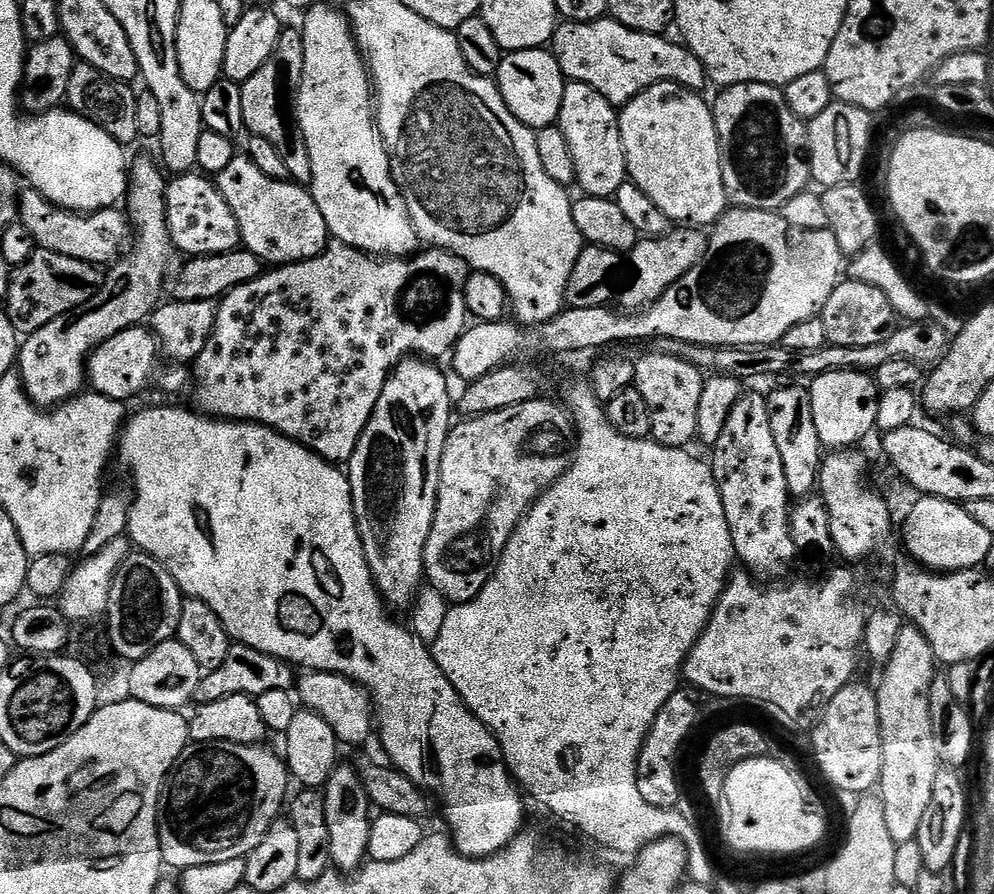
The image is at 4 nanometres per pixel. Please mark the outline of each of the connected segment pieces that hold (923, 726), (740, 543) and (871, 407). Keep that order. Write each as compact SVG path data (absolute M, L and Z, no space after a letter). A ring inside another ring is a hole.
M905 626L898 634L898 643L894 646L894 654L882 668L884 677L880 680L880 688L875 689L878 702L878 718L882 734L882 774L878 785L878 795L882 802L882 810L886 814L886 827L890 829L890 838L896 845L915 840L918 826L922 826L922 817L930 806L930 794L934 794L934 778L942 771L940 755L934 750L934 730L930 726L930 698L928 691L932 679L938 675L938 661L930 642L915 626Z
M745 391L740 395L710 452L712 473L720 488L722 510L726 510L726 526L730 526L736 560L744 563L741 565L761 582L783 581L798 553L794 538L790 538L786 470L782 470L782 454L778 454L774 430L770 430L767 399L756 392Z
M823 372L810 384L814 426L818 426L818 438L828 450L848 450L876 428L878 418L878 400L881 391L876 387L875 379L866 372Z

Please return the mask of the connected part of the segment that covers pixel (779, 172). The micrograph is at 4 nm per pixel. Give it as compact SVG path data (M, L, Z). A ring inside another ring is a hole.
M735 84L723 89L721 96L714 100L712 113L718 130L718 142L720 143L720 161L722 162L722 182L726 186L726 194L729 201L738 208L753 208L754 210L766 210L767 212L780 212L794 198L794 194L805 191L810 184L810 173L808 170L808 154L806 151L806 124L786 106L783 87L774 84Z

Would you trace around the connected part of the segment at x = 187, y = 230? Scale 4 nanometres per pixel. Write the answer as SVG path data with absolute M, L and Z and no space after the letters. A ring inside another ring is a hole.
M193 170L183 174L176 174L168 180L166 190L166 222L170 230L173 249L177 253L185 252L185 257L194 256L217 256L223 252L234 252L241 247L240 227L238 218L234 218L234 210L222 198L222 194L216 189L215 183L207 175Z

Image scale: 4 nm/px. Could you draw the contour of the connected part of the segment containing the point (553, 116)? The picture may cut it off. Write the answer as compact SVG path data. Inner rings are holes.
M547 47L507 53L501 59L494 79L514 118L527 128L551 128L559 121L566 77Z

